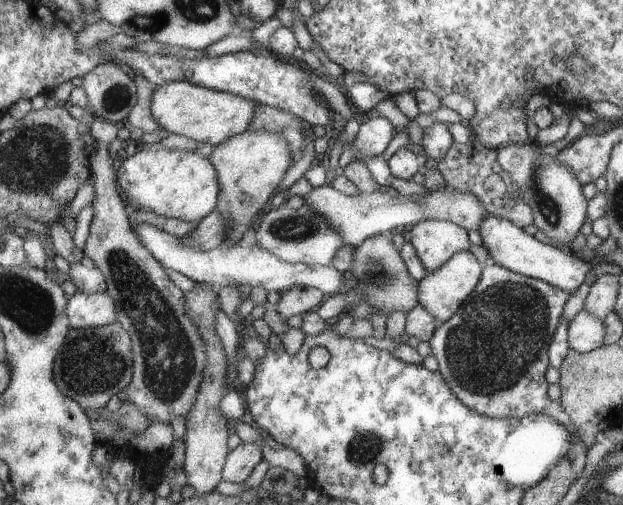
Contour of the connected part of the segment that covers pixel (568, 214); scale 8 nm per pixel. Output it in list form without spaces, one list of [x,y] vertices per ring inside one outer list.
[[[535,139],[527,144],[503,145],[498,149],[499,162],[515,180],[516,194],[523,194],[529,202],[533,224],[539,227],[553,246],[571,253],[582,244],[581,226],[588,220],[590,200],[585,198],[583,184],[571,166],[559,162],[557,155],[541,154],[539,146]]]

